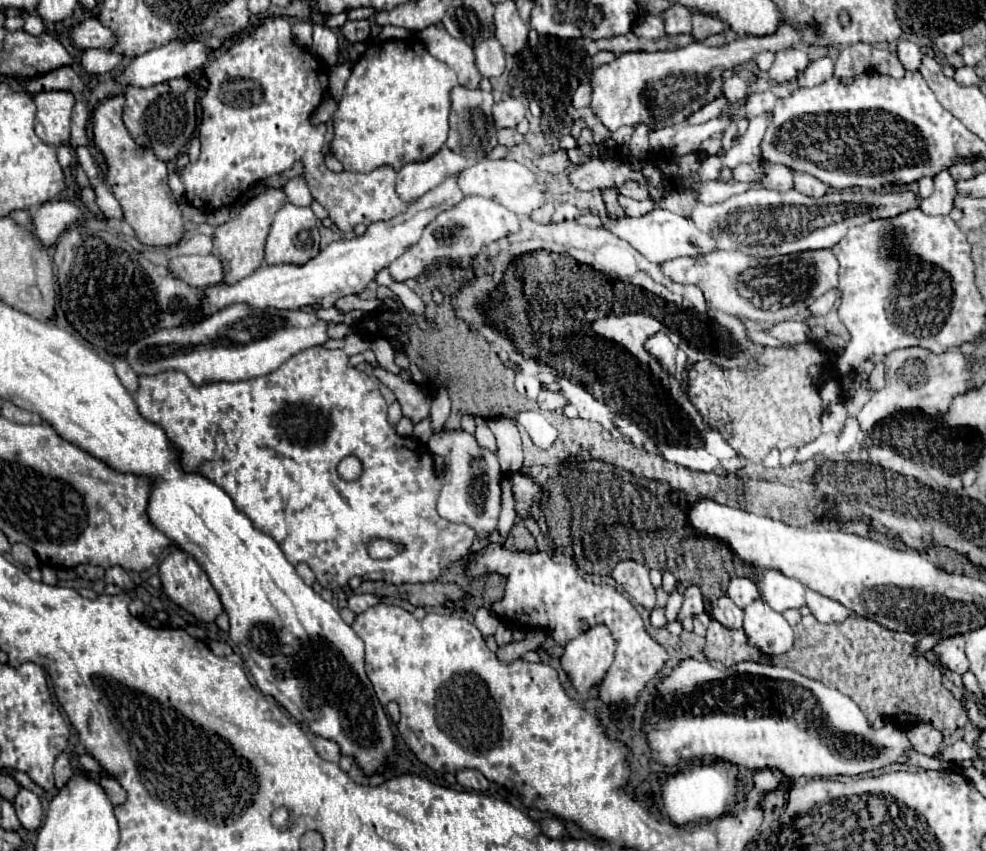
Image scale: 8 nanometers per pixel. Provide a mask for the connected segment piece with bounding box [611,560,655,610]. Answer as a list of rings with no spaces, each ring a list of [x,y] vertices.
[[[629,560],[629,562],[619,562],[611,576],[627,594],[631,594],[639,604],[643,604],[647,610],[655,608],[655,588],[649,580],[649,572],[645,566]]]

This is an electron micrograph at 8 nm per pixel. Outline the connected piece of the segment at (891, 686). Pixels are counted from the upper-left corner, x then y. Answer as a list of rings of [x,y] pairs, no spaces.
[[[851,614],[843,622],[821,624],[815,616],[803,616],[801,622],[793,626],[795,642],[793,648],[779,656],[763,654],[761,650],[749,646],[743,630],[729,630],[719,622],[711,622],[705,634],[705,656],[707,660],[721,662],[723,666],[735,666],[739,662],[765,662],[773,666],[789,666],[791,670],[819,680],[829,688],[837,688],[861,706],[865,716],[873,722],[877,716],[895,718],[903,714],[913,722],[931,722],[945,736],[951,736],[959,726],[967,724],[967,714],[961,702],[943,686],[941,670],[929,664],[925,656],[915,654],[919,638],[913,634],[897,634],[881,624]]]

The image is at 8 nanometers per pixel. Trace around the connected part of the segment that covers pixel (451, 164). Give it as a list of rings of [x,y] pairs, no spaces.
[[[443,146],[433,158],[429,158],[429,162],[409,164],[397,172],[397,196],[403,202],[413,202],[425,192],[433,190],[437,184],[441,184],[449,174],[459,172],[463,168],[467,168],[467,160]]]

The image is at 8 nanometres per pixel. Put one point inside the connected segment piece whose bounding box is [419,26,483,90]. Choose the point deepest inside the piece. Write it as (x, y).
(457, 55)

